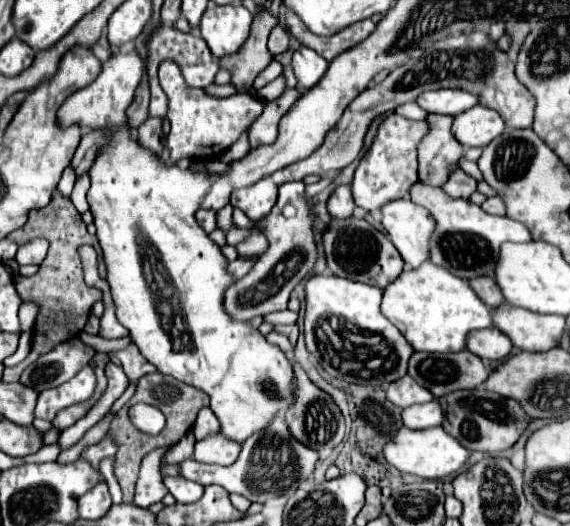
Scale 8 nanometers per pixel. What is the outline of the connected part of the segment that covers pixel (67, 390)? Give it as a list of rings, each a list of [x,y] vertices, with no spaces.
[[[85,365],[67,383],[39,393],[37,407],[35,407],[35,417],[53,421],[53,417],[61,409],[67,409],[67,407],[71,407],[75,403],[83,403],[83,401],[91,399],[91,395],[95,393],[95,381],[97,379],[95,379],[95,373],[93,373],[91,365]]]

